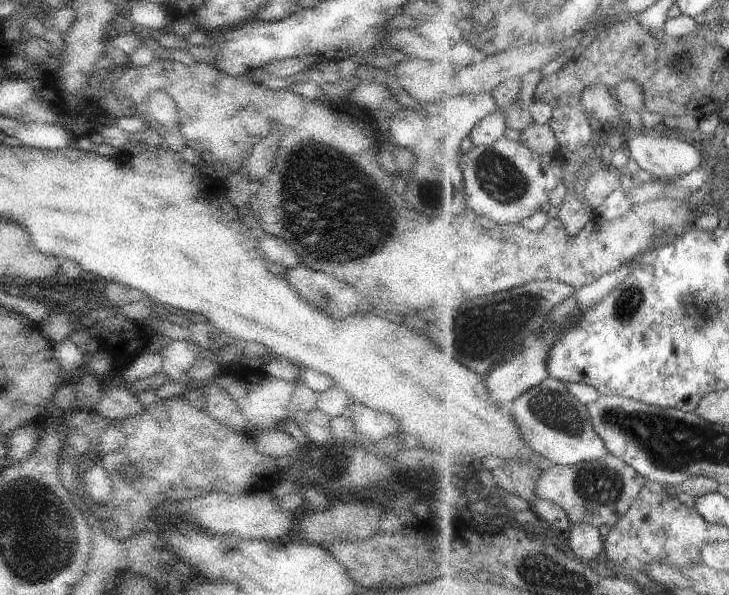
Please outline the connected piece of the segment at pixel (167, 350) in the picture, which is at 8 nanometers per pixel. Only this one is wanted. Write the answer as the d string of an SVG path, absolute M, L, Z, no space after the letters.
M188 340L169 341L168 345L160 352L163 358L164 374L169 381L192 382L188 376L190 366L196 362L200 348L195 342Z

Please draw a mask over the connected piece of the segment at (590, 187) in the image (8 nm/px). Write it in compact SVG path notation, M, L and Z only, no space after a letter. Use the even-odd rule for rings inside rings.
M602 167L596 170L588 178L587 185L583 196L585 197L585 202L590 202L593 208L598 208L602 206L606 199L616 192L618 189L622 188L622 178L620 174L612 172L607 167Z

